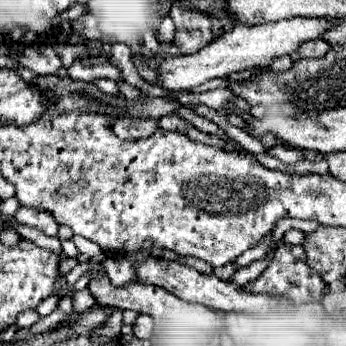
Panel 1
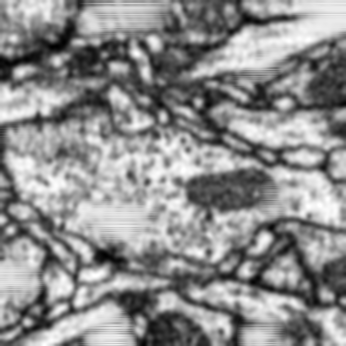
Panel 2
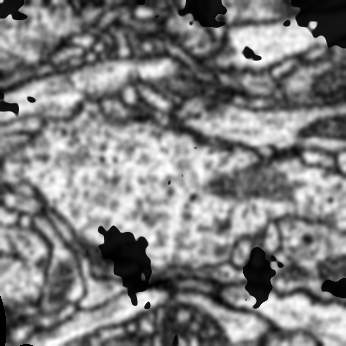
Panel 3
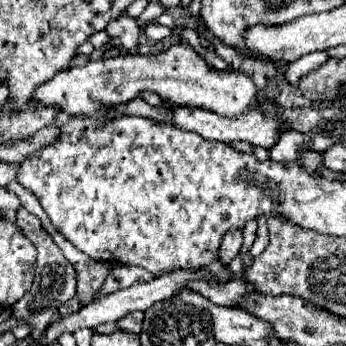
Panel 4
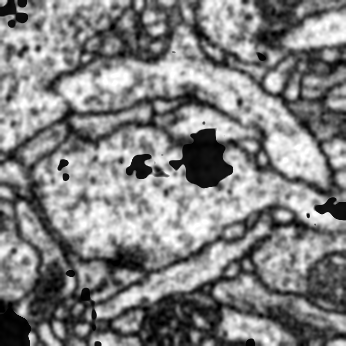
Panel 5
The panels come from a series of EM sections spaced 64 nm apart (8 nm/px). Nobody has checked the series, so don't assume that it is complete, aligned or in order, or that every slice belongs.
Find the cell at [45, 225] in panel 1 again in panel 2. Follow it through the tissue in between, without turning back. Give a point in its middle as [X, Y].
[20, 212]

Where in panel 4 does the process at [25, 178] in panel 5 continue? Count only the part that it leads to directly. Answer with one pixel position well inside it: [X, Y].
[6, 173]

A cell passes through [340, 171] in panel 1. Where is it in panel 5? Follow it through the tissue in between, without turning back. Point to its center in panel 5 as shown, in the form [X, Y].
[339, 153]

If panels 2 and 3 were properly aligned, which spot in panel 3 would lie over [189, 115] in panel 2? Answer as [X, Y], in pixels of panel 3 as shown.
[178, 116]

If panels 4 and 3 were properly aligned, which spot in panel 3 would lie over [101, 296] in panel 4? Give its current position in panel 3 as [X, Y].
[112, 295]

